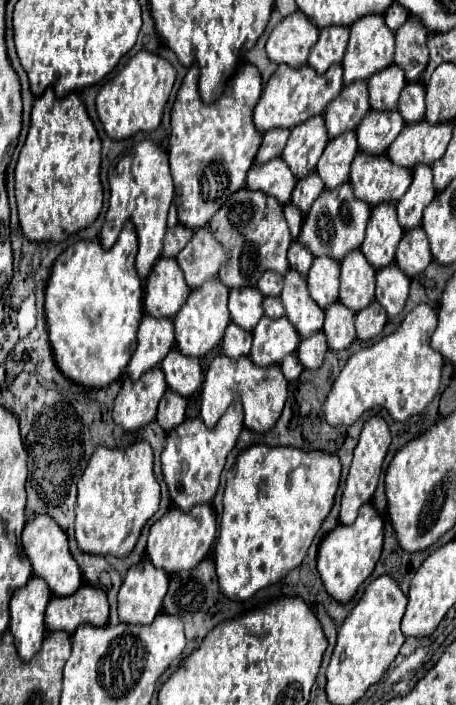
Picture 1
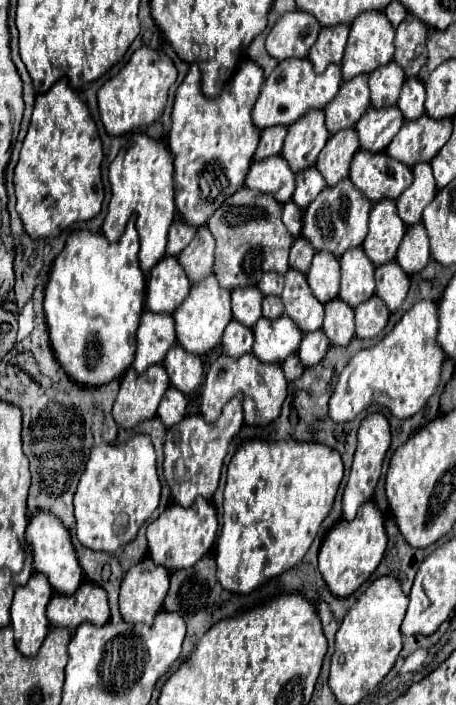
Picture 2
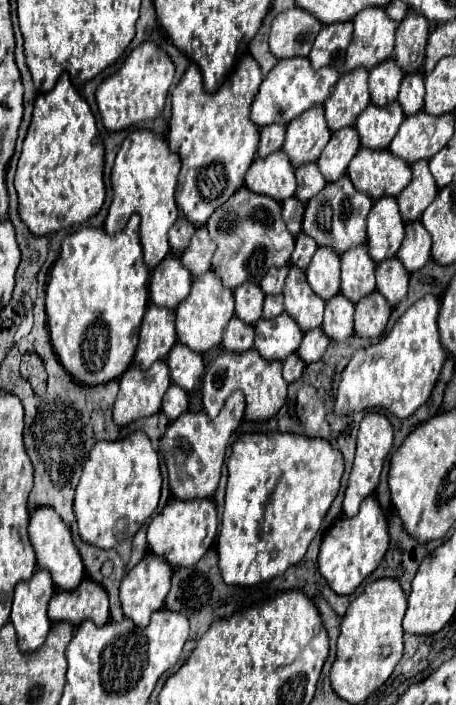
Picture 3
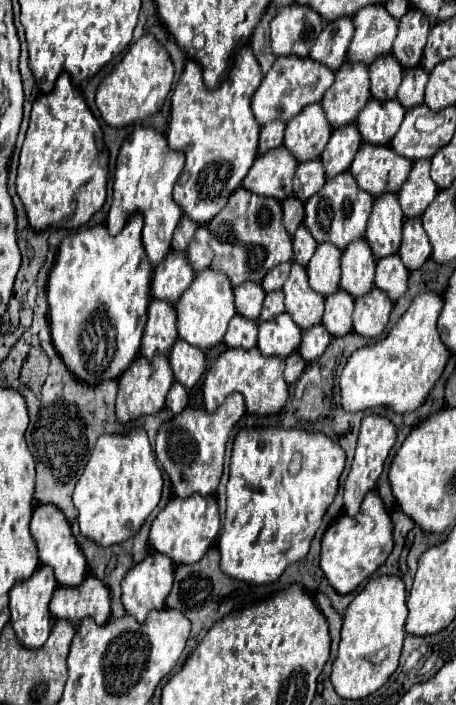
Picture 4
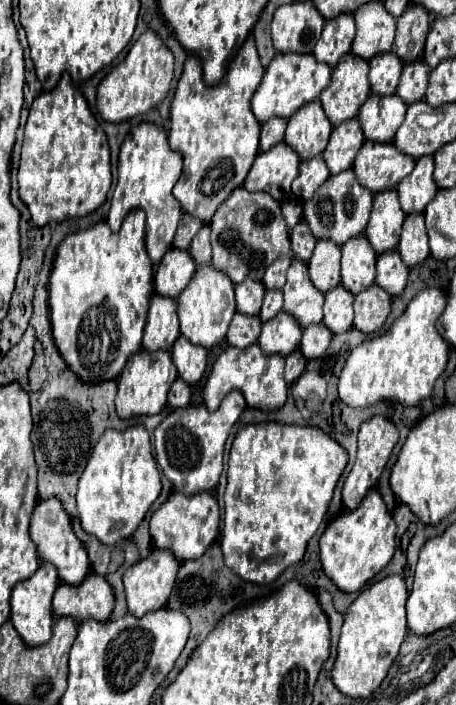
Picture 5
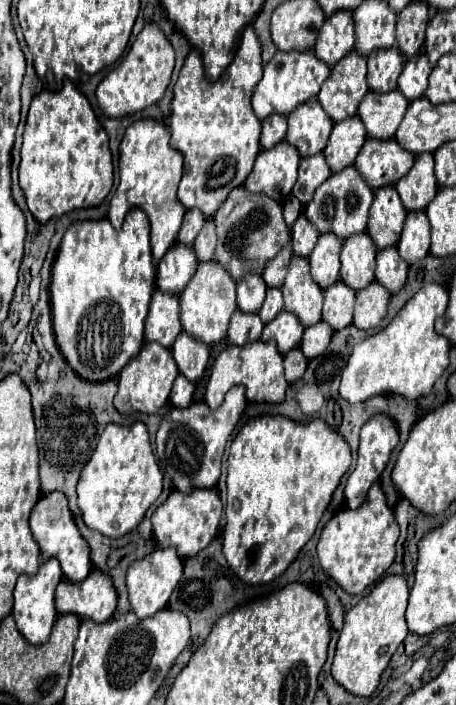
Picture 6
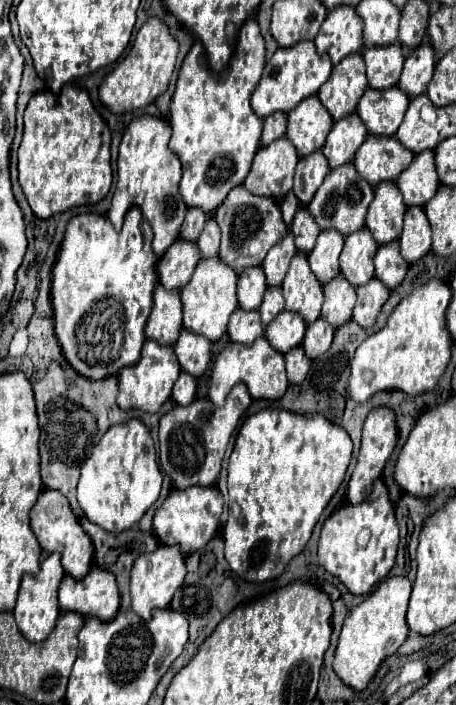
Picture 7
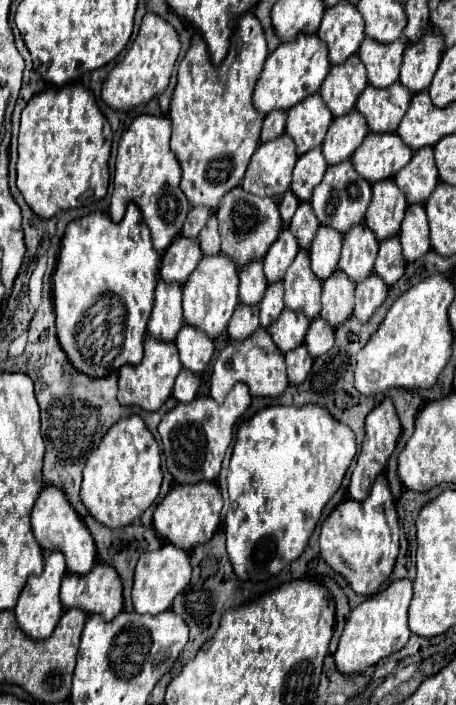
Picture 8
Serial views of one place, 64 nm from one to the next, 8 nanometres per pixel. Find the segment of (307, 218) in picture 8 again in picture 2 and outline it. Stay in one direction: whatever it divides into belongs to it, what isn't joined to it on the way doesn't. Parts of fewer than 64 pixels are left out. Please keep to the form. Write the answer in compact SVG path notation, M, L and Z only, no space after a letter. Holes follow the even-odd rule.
M304 236L296 238L290 250L290 268L296 268L300 272L308 272L312 256L314 256L314 248L312 244L308 244L308 240L304 240Z

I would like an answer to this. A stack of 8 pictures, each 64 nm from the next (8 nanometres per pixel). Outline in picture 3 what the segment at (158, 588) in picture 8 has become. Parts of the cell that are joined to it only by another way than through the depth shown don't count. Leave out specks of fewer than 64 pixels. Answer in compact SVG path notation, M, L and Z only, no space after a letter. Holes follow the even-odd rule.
M146 554L122 580L120 584L120 602L124 616L130 618L136 626L146 626L150 622L150 614L164 608L164 598L170 590L170 578L172 578L172 566L156 554Z

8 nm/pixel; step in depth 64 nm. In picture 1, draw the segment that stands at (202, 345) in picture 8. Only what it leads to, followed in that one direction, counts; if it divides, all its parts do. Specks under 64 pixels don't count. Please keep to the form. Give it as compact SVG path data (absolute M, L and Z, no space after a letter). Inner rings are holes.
M172 348L168 352L168 356L160 364L160 368L166 374L168 386L174 392L178 392L180 396L190 396L190 394L194 394L202 386L204 374L202 374L200 360L192 358L192 356L180 354L178 348Z

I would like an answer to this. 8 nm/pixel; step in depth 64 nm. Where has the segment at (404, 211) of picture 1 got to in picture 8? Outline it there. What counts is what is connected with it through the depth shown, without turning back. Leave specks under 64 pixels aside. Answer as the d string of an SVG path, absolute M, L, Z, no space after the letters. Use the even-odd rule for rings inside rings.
M432 148L416 150L412 160L396 174L394 182L404 192L408 204L424 204L436 188L436 184L440 182L438 170L434 166Z

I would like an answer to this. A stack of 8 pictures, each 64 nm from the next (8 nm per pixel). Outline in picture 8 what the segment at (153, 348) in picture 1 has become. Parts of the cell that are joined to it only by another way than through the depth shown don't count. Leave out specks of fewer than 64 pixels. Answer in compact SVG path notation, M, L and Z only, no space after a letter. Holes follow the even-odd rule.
M158 280L154 308L148 320L148 334L164 342L174 342L182 326L182 286L164 284L164 280Z

